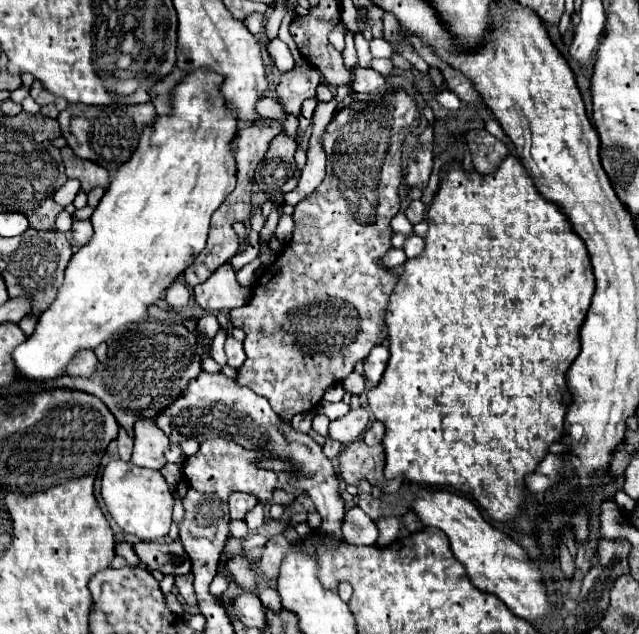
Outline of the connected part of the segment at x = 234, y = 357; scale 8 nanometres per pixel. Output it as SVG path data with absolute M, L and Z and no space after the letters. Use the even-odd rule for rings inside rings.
M228 335L224 349L226 349L226 355L228 355L228 365L230 365L230 367L238 369L238 367L246 361L246 353L244 353L242 343L236 341L232 335Z

